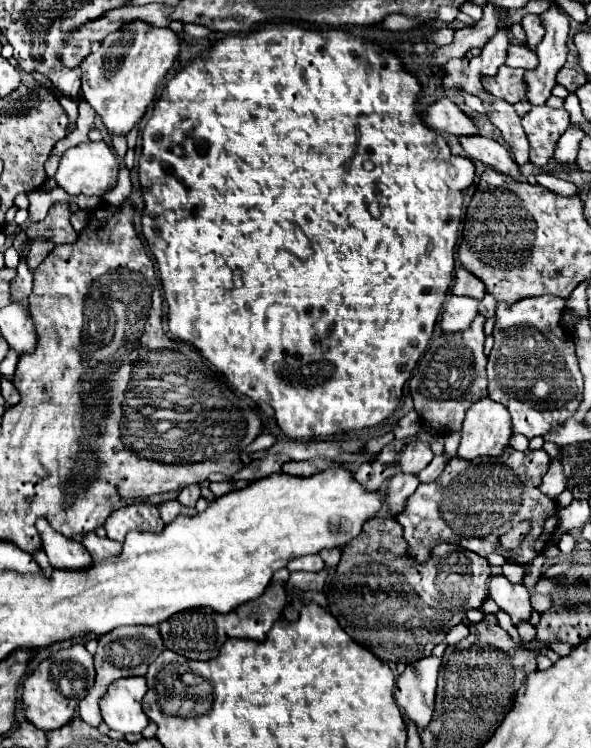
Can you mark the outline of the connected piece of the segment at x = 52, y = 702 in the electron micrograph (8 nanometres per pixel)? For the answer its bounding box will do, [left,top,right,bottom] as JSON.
[21,644,95,732]

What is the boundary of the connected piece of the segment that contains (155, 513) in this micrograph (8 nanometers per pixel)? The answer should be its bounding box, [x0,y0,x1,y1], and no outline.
[105,502,165,542]

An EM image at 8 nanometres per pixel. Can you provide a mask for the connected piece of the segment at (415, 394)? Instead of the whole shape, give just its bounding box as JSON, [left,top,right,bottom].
[409,316,487,432]

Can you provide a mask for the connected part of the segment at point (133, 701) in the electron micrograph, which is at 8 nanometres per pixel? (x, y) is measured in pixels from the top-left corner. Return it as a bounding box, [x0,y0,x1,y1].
[101,678,149,732]

